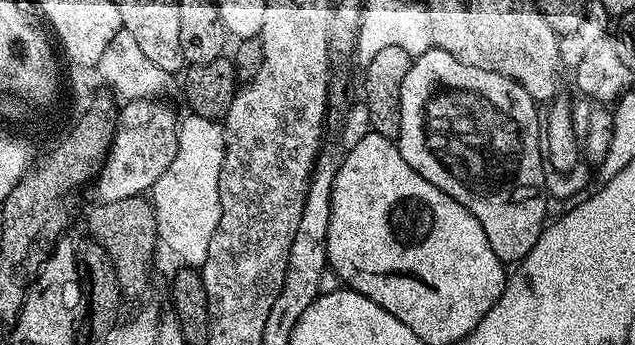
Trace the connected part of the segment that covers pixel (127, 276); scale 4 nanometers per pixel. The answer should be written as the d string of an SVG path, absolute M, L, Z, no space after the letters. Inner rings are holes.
M130 199L128 201L116 201L107 203L102 201L94 204L94 209L89 213L89 233L88 236L104 245L111 263L115 267L115 275L119 279L119 287L126 298L133 297L136 293L141 293L149 285L149 260L153 257L154 238L158 236L156 219L152 204L141 199Z

